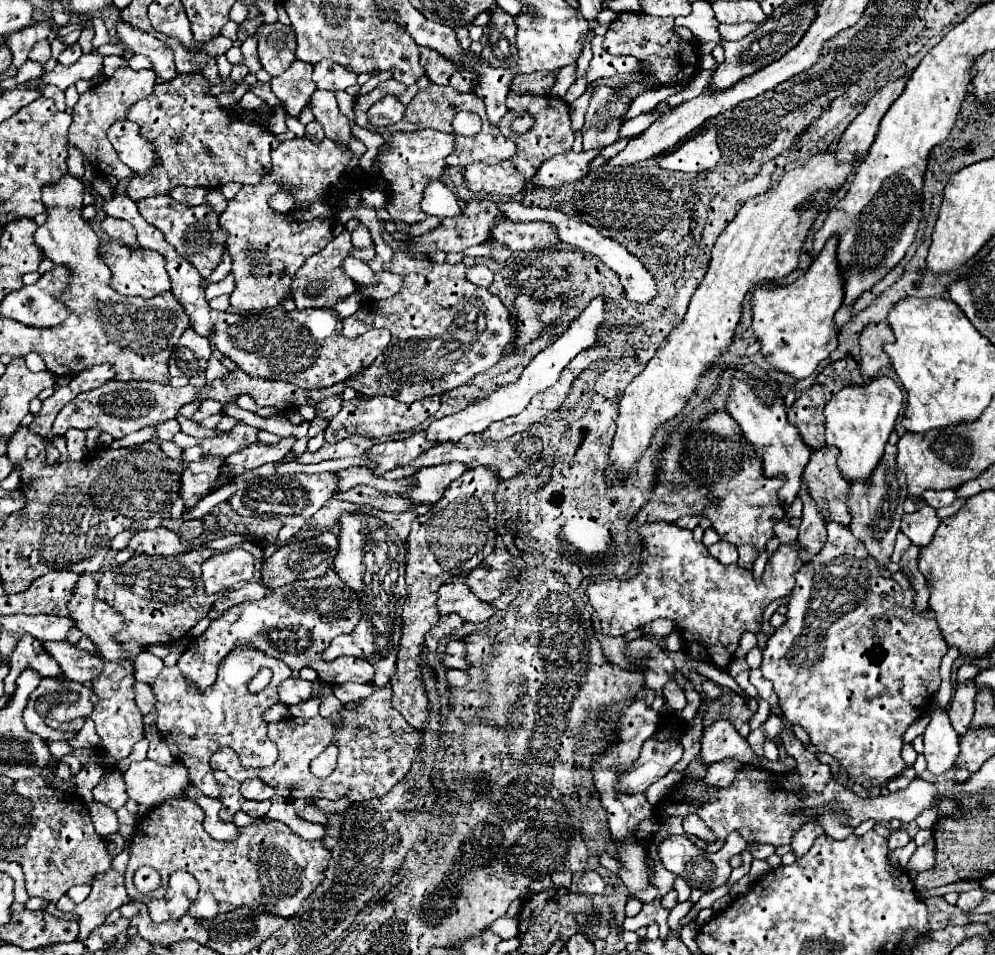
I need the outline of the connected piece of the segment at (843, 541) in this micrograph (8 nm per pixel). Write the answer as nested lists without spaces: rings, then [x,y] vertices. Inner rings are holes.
[[[830,520],[826,524],[826,528],[828,528],[828,540],[826,540],[826,546],[822,548],[822,552],[816,554],[816,558],[812,558],[806,566],[802,566],[800,572],[796,572],[796,586],[794,586],[792,598],[788,602],[788,614],[786,614],[788,620],[784,626],[780,626],[768,638],[768,646],[764,648],[764,660],[762,660],[760,670],[762,670],[764,678],[774,684],[774,692],[780,698],[784,718],[792,726],[800,724],[810,734],[812,744],[820,752],[834,756],[854,782],[858,782],[866,790],[870,790],[872,786],[886,786],[892,778],[896,778],[906,768],[906,762],[900,756],[900,750],[904,746],[902,736],[910,728],[912,722],[916,722],[920,716],[926,714],[932,696],[938,692],[938,688],[940,688],[938,668],[940,668],[942,656],[948,652],[948,644],[944,642],[940,628],[936,624],[936,616],[930,612],[930,608],[924,610],[922,614],[916,614],[916,604],[914,604],[916,592],[912,588],[904,590],[904,588],[900,588],[900,584],[896,580],[880,576],[880,566],[866,554],[864,544],[860,544],[860,540],[854,538],[854,534],[846,526],[838,526],[834,520]]]

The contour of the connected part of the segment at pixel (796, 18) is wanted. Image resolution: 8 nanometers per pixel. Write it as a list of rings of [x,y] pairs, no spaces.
[[[804,4],[804,6],[798,8],[798,12],[786,14],[782,20],[768,22],[766,26],[758,28],[756,32],[752,32],[750,36],[746,36],[746,38],[742,38],[742,40],[736,40],[736,42],[722,40],[720,46],[722,46],[724,52],[726,52],[726,60],[714,70],[714,74],[712,74],[710,82],[708,82],[708,90],[712,90],[712,92],[728,90],[728,88],[732,88],[736,82],[740,82],[740,78],[752,76],[754,72],[766,68],[768,64],[776,62],[778,58],[782,58],[788,50],[792,50],[792,48],[800,42],[800,38],[804,36],[804,32],[808,30],[808,26],[812,24],[814,18],[816,18],[816,6]]]

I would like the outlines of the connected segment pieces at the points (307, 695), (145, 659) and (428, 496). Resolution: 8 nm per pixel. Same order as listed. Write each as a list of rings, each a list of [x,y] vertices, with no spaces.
[[[288,678],[278,686],[279,701],[294,706],[312,698],[312,684],[300,678]]]
[[[142,650],[140,654],[136,654],[132,658],[132,666],[134,666],[134,678],[138,682],[146,682],[146,684],[152,684],[164,668],[162,660],[146,650]]]
[[[448,462],[432,468],[422,468],[414,474],[418,478],[418,488],[404,496],[408,496],[414,504],[436,504],[444,496],[446,488],[466,470],[468,468],[462,462]]]

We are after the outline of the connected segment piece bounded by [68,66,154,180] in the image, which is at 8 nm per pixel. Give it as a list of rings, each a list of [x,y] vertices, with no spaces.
[[[124,66],[124,68],[118,68],[114,72],[112,78],[106,80],[106,84],[102,86],[96,86],[92,90],[88,90],[86,94],[80,94],[80,100],[76,102],[76,106],[72,108],[72,126],[70,126],[70,132],[68,132],[68,140],[80,148],[80,152],[92,162],[92,166],[96,168],[98,176],[116,176],[120,180],[124,178],[130,178],[134,172],[120,162],[116,150],[112,148],[110,140],[106,138],[106,130],[118,122],[118,120],[124,120],[126,118],[126,110],[146,98],[148,94],[152,94],[154,90],[154,70],[132,70],[130,66]]]

